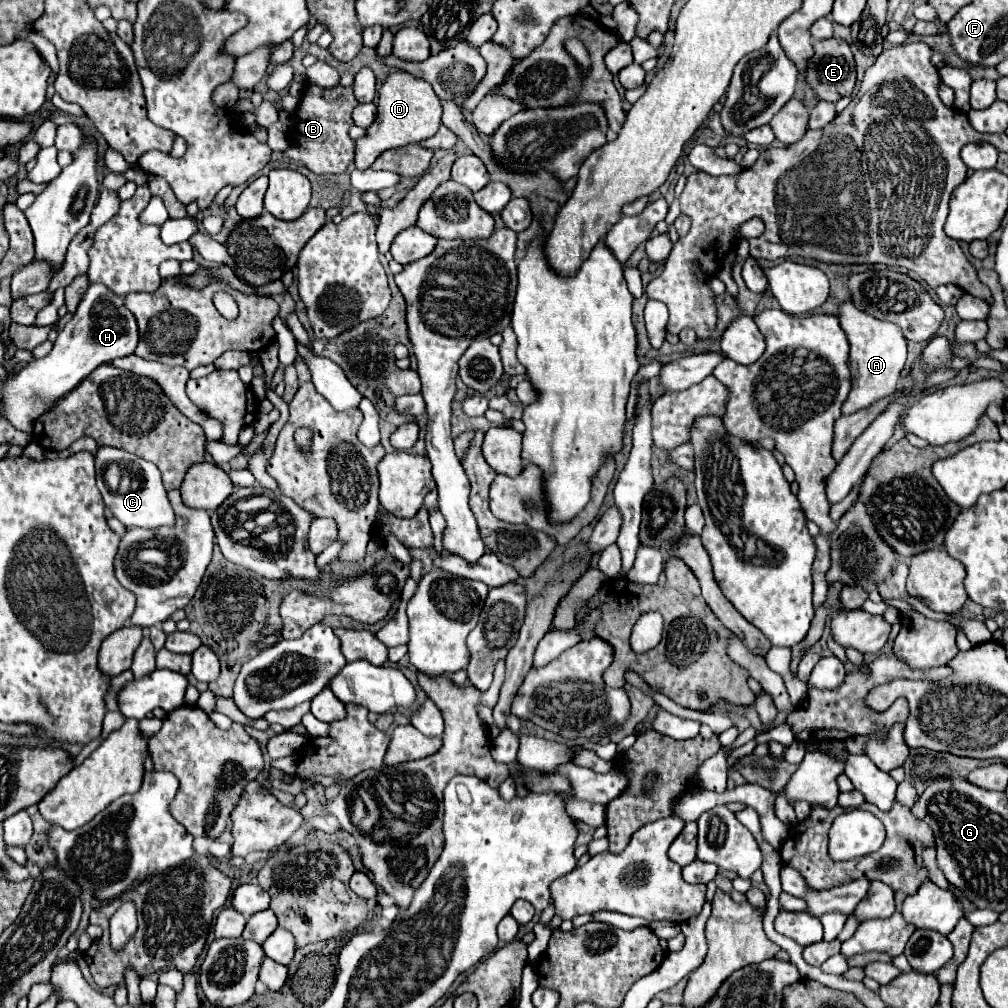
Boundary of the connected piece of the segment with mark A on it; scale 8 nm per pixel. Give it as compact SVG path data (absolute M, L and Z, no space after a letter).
M846 300L838 306L838 320L850 342L848 366L852 372L852 392L841 407L842 414L850 415L860 408L868 408L872 402L896 390L896 382L900 378L900 372L904 370L908 352L906 338L900 328L896 328L896 324L864 314L860 308L856 308L856 304L852 304L852 300Z

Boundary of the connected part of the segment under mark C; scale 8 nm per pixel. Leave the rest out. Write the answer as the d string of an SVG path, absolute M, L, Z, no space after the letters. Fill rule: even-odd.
M100 446L96 450L94 464L96 464L98 490L104 498L104 504L124 526L140 526L140 528L158 528L162 524L174 526L174 510L168 502L160 470L156 468L156 464L110 446ZM110 478L112 480L120 478L120 480L118 484L110 484Z

